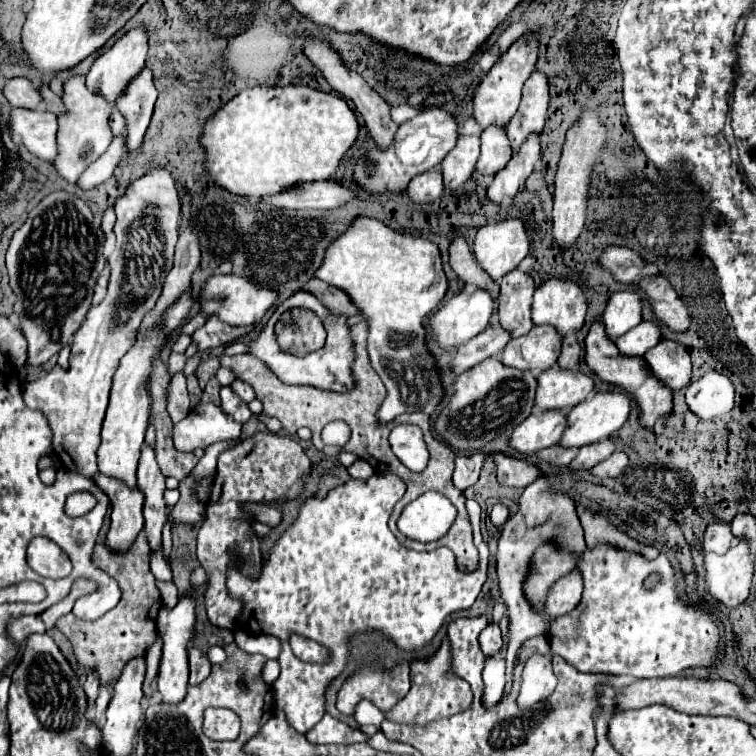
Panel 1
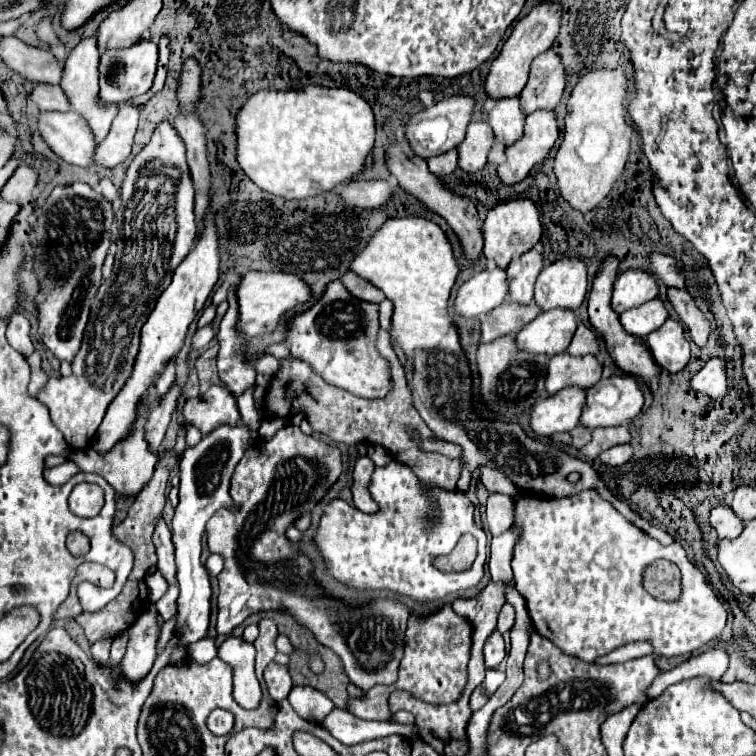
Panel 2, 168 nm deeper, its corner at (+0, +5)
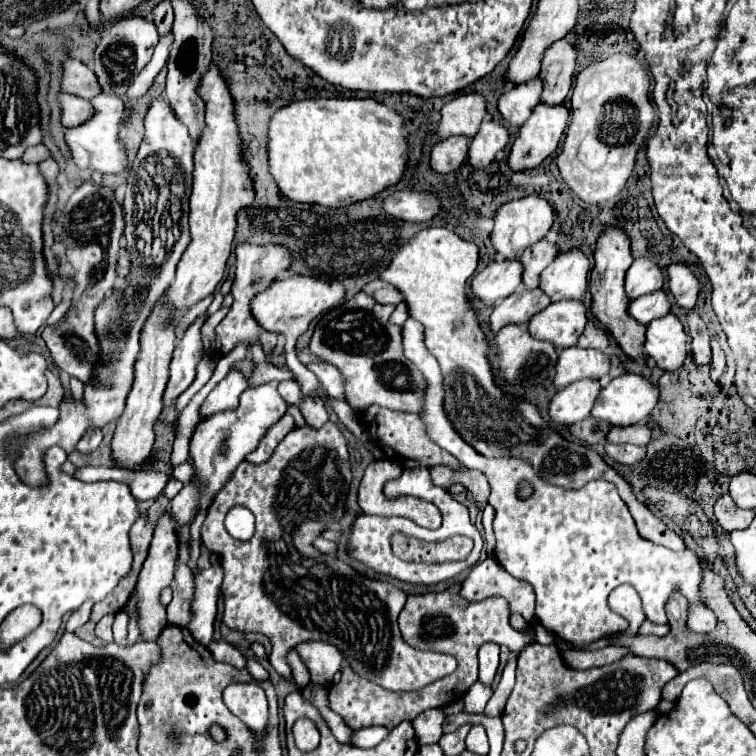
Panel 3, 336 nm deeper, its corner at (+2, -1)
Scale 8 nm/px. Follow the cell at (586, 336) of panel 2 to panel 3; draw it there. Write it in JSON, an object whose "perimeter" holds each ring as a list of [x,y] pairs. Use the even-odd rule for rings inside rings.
{"perimeter":[[[589,322],[589,324],[585,326],[585,332],[581,334],[577,346],[607,352],[607,348],[609,348],[609,336],[607,336],[605,330],[601,330],[601,328],[597,328],[593,322]]]}

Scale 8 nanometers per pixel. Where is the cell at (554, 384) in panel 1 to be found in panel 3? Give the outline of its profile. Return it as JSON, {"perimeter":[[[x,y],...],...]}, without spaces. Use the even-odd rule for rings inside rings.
{"perimeter":[[[571,346],[561,350],[557,360],[557,374],[553,378],[555,388],[565,388],[581,378],[605,378],[609,374],[609,356],[599,350],[585,350]]]}

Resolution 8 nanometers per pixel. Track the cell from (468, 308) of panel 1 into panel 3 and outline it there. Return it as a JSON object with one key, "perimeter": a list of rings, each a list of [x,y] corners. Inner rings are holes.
{"perimeter":[[[519,260],[493,262],[471,280],[469,296],[473,300],[481,300],[485,306],[495,306],[499,300],[511,296],[519,286],[521,286]]]}

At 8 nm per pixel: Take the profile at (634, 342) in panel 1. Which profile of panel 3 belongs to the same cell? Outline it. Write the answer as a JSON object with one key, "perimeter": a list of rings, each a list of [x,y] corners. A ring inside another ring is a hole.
{"perimeter":[[[657,290],[655,294],[647,294],[647,296],[641,296],[641,298],[633,300],[629,304],[627,312],[635,322],[639,322],[643,326],[649,326],[651,320],[657,320],[657,318],[669,314],[669,308],[671,308],[671,304],[669,304],[665,292]]]}

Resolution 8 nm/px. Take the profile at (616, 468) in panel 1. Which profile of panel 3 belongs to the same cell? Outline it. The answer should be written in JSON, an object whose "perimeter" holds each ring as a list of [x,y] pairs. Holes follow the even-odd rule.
{"perimeter":[[[607,444],[607,446],[605,446],[605,454],[607,454],[611,460],[619,462],[619,464],[633,466],[633,464],[637,464],[637,462],[643,458],[645,448],[633,446],[633,444]]]}

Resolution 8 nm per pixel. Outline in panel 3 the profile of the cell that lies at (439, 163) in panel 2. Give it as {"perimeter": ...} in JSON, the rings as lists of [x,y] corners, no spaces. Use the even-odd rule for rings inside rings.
{"perimeter":[[[451,136],[433,146],[429,164],[439,174],[451,174],[451,172],[459,170],[461,162],[467,156],[467,148],[469,148],[469,138]]]}

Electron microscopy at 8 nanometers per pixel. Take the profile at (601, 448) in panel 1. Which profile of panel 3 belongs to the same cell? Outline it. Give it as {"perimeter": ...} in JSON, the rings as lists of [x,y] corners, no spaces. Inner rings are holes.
{"perimeter":[[[645,424],[633,426],[613,426],[605,438],[605,442],[613,444],[647,444],[651,440],[651,430]]]}

